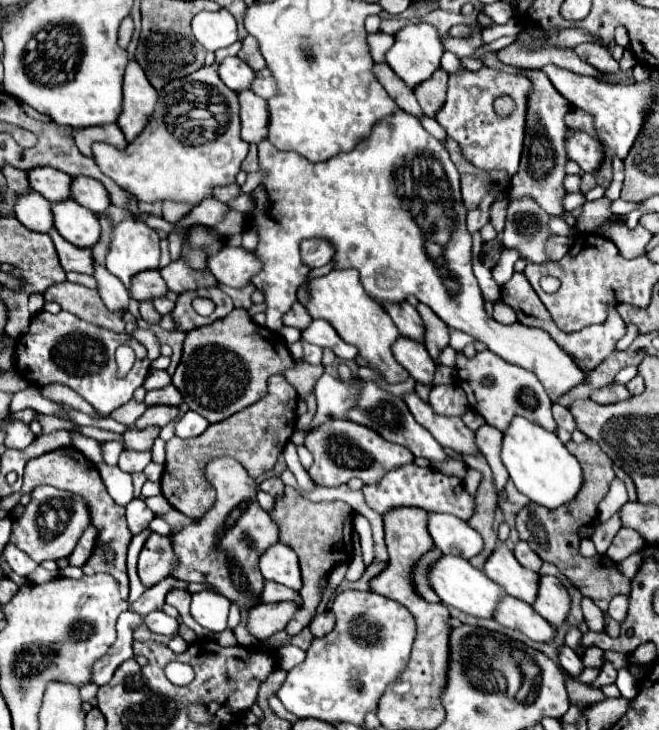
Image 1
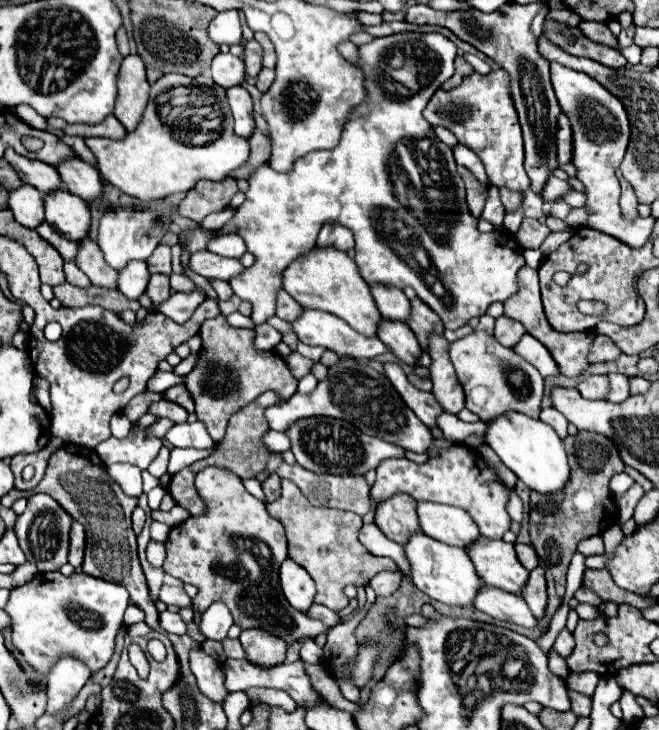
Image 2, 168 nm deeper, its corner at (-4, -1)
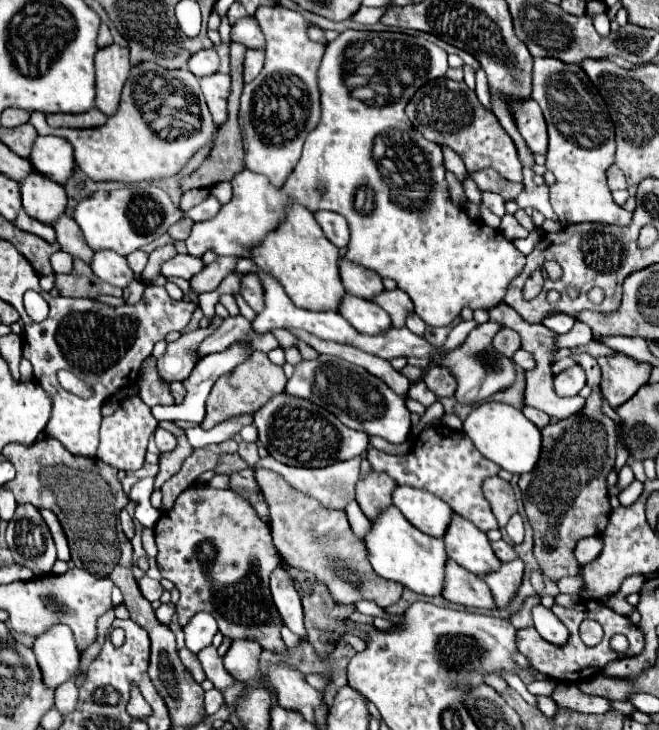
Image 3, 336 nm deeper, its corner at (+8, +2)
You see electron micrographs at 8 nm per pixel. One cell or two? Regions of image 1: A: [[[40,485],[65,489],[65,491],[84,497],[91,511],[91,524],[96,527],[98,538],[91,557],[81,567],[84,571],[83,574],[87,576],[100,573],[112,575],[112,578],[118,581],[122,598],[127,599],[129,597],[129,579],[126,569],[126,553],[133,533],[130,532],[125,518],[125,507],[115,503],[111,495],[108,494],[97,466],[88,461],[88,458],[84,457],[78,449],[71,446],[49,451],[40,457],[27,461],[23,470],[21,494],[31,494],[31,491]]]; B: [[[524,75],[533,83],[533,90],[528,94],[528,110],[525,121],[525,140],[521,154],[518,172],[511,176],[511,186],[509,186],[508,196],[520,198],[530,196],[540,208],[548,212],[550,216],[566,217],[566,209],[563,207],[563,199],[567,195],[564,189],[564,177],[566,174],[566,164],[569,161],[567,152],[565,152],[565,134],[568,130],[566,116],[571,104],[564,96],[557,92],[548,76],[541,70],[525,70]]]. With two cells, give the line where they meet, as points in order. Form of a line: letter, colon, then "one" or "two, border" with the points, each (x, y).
A: one
B: one

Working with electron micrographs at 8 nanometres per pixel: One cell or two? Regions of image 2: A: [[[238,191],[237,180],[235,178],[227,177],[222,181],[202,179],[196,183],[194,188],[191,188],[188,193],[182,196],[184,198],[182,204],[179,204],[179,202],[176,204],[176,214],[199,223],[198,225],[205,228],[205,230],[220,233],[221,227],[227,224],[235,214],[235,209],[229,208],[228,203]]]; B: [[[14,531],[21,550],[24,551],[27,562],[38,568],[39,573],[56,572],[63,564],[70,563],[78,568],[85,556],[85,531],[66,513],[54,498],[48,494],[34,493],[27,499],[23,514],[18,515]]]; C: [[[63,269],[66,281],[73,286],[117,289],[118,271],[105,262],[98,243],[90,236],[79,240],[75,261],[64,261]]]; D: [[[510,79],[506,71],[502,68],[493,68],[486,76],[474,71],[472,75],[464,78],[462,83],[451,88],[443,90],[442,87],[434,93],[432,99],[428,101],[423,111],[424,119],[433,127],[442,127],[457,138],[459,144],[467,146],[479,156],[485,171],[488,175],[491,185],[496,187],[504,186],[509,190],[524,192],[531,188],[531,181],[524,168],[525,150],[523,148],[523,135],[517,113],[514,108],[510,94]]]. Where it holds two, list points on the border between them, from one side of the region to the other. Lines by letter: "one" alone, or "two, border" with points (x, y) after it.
A: two, border (227, 207), (225, 206), (222, 209), (208, 213), (198, 222)
B: two, border (73, 521), (70, 525), (68, 536), (68, 552), (66, 556), (68, 561)
C: two, border (75, 261), (77, 267), (91, 284)
D: one

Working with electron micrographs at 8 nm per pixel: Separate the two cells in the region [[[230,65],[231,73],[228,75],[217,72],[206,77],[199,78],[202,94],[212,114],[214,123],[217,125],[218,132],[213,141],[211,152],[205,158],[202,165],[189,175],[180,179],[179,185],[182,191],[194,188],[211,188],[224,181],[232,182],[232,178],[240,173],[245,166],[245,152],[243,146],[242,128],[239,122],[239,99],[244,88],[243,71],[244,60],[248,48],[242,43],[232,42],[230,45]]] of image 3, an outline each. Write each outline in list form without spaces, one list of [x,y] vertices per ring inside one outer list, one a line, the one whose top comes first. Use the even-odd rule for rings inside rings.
[[[232,42],[229,46],[231,65],[231,73],[229,74],[229,77],[231,78],[231,93],[227,103],[228,120],[226,120],[223,127],[218,128],[215,141],[213,141],[213,146],[211,147],[211,152],[208,154],[208,157],[205,158],[202,165],[200,165],[192,175],[189,175],[189,177],[187,176],[180,179],[179,185],[182,191],[194,188],[211,188],[224,181],[232,182],[232,178],[237,173],[240,173],[243,169],[247,169],[245,166],[242,128],[240,127],[239,122],[239,99],[245,85],[243,83],[243,71],[244,60],[248,48],[242,45],[242,43],[236,42]]]
[[[217,72],[199,78],[199,81],[214,123],[217,128],[223,127],[228,120],[227,103],[231,93],[231,78]]]

